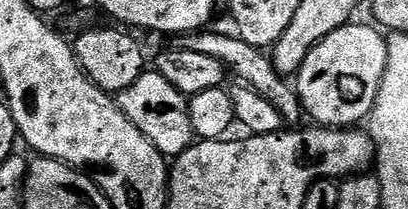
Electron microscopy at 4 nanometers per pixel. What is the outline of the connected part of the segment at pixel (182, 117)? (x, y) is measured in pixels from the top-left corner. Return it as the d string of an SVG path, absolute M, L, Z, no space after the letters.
M155 71L142 73L141 78L135 84L127 87L122 93L116 94L115 100L123 111L123 115L127 115L127 119L131 119L131 123L135 123L135 127L139 127L139 131L143 131L143 135L147 135L147 139L151 139L153 146L166 159L180 157L181 154L189 150L190 145L194 144L195 138L189 114L189 98L184 97L179 91L175 91L175 87L171 87L171 83L167 83L167 79L163 79L163 75L159 75Z

